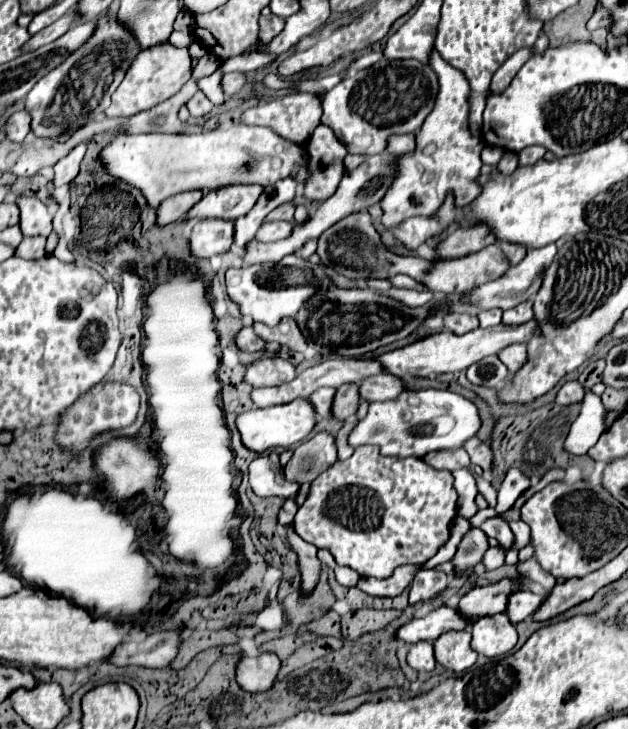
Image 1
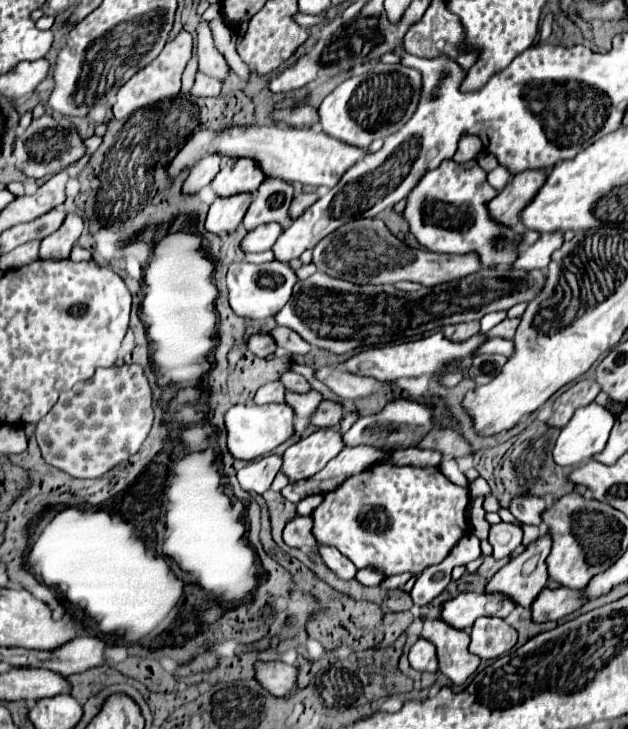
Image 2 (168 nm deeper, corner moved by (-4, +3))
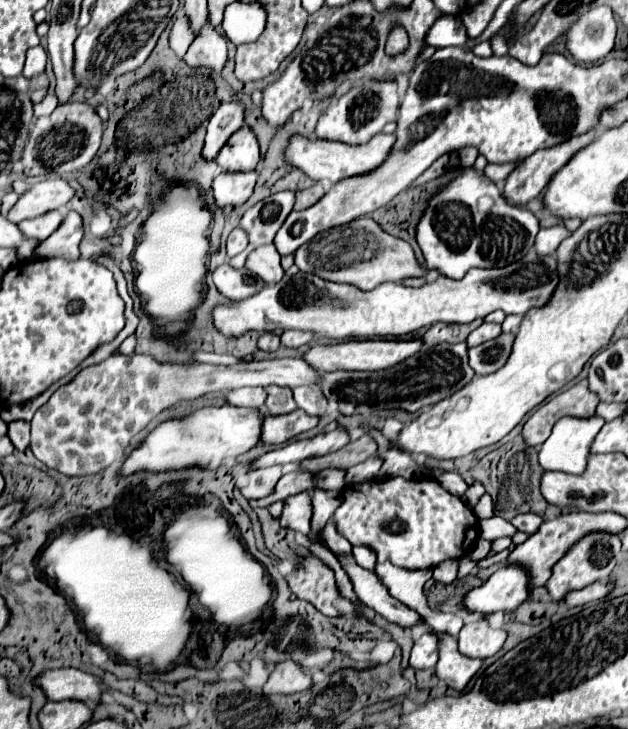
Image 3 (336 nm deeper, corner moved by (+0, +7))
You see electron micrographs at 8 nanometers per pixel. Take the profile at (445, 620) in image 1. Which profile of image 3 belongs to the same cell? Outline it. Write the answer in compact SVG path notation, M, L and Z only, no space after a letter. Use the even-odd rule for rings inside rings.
M520 565L500 567L482 587L472 589L464 607L468 611L478 611L482 615L494 611L514 611L530 595L530 577Z

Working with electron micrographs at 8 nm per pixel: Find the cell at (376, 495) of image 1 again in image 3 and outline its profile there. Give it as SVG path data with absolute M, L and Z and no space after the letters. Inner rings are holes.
M372 479L358 485L346 485L342 493L344 501L334 513L334 523L352 545L366 545L374 549L380 563L390 561L404 569L432 569L446 559L464 557L476 541L478 519L472 509L462 503L460 497L444 491L434 479Z

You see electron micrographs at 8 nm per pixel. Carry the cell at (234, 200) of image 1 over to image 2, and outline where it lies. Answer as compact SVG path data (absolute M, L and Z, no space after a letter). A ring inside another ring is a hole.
M224 159L222 169L212 181L216 197L230 197L240 193L256 193L264 181L264 173L256 171L254 163L248 159Z

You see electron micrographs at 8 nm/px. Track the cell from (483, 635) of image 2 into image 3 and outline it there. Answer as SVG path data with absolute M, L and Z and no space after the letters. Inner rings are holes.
M482 617L480 621L462 627L462 631L458 633L458 651L472 659L486 659L498 653L504 641L506 641L506 631L490 627L488 619Z

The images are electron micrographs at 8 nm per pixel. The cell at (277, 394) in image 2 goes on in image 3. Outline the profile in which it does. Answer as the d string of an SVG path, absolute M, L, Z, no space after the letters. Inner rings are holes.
M244 387L236 391L228 391L224 395L224 401L234 407L248 407L248 409L260 409L264 405L266 391L262 387Z

